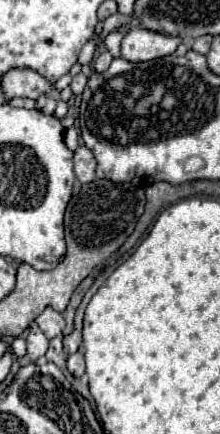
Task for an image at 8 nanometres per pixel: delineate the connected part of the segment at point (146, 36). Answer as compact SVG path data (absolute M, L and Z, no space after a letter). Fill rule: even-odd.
M131 27L121 41L121 57L133 63L151 61L175 53L181 37L171 37L163 31L149 31L145 27Z

